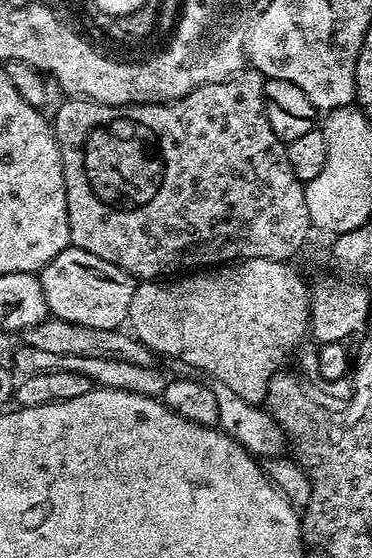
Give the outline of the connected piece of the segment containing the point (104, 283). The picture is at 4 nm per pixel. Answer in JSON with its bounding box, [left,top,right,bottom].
[39,244,138,330]

